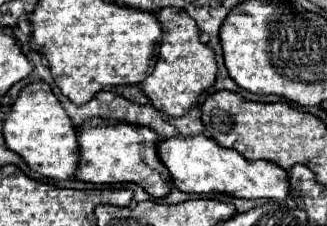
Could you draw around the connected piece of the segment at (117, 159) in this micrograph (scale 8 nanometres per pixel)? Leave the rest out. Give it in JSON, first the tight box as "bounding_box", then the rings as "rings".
{"bounding_box":[76,119,174,197],"rings":[[[90,119],[78,127],[78,143],[80,143],[80,167],[76,173],[78,181],[88,183],[136,183],[152,197],[166,197],[174,183],[170,175],[150,169],[146,163],[146,151],[156,149],[160,143],[160,135],[150,127],[130,125],[130,123],[112,123],[106,119]]]}

